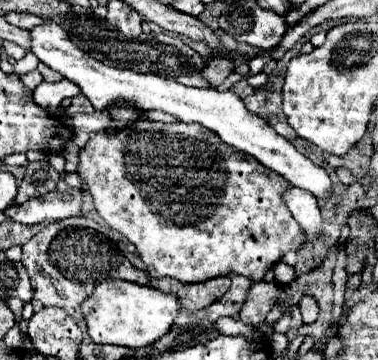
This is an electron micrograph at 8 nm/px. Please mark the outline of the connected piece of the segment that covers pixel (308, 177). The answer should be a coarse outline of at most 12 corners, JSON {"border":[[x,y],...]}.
{"border":[[52,20],[30,52],[98,112],[126,100],[198,122],[296,188],[330,198],[302,156],[234,90],[106,66]]}

